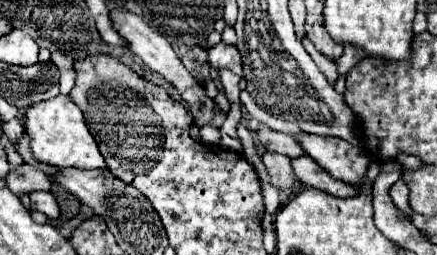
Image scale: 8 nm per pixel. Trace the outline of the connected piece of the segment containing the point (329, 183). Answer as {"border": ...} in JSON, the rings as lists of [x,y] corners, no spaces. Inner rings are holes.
{"border":[[[307,155],[293,159],[291,165],[293,165],[293,171],[295,171],[295,179],[301,181],[303,185],[331,193],[335,197],[353,197],[357,193],[355,189],[349,189],[345,183],[335,181],[331,175],[321,171],[321,167],[313,165],[313,159],[309,159]]]}

